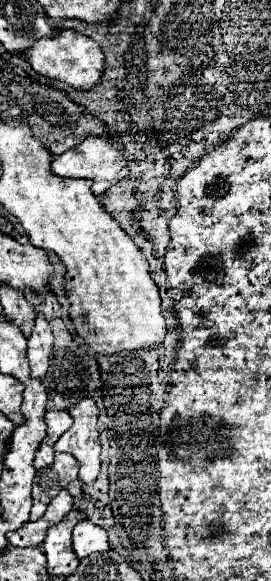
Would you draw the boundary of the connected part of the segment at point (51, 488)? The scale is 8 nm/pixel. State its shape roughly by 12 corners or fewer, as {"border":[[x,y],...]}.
{"border":[[56,453],[34,477],[30,521],[78,477],[78,461]]}

